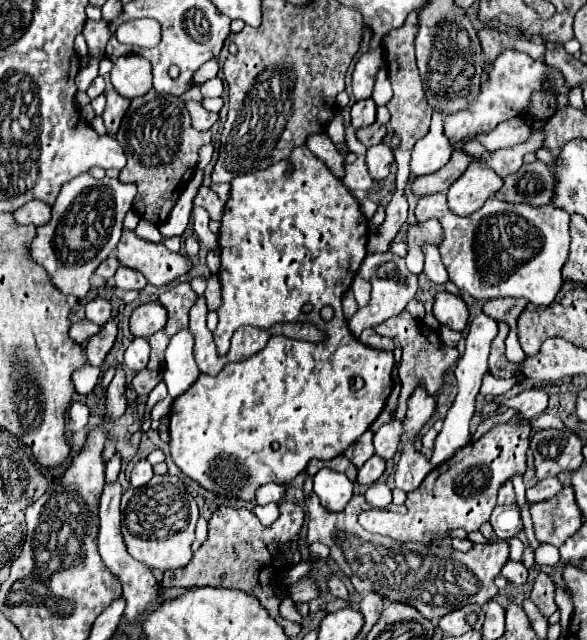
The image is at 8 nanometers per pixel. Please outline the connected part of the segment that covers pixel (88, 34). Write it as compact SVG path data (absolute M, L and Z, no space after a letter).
M87 19L85 27L83 27L83 35L87 39L89 55L83 57L81 61L83 61L83 65L87 65L89 59L105 55L105 45L107 45L107 41L111 37L111 31L109 31L105 21L91 21L91 19Z

